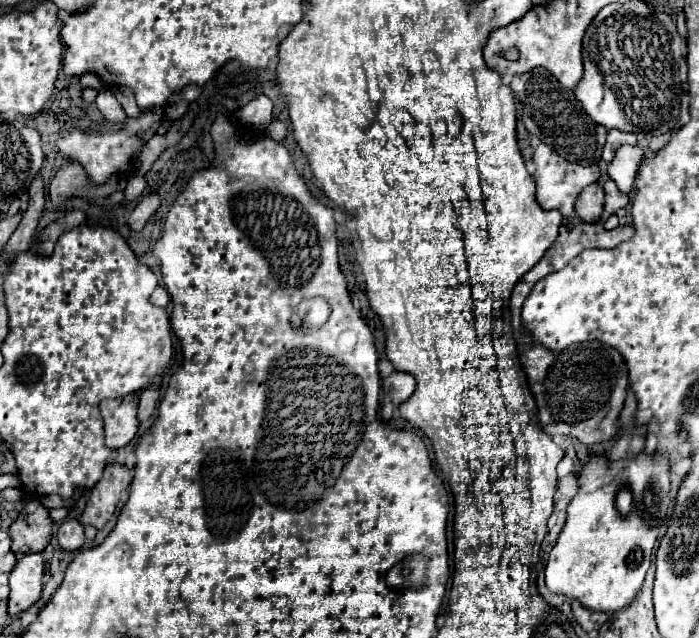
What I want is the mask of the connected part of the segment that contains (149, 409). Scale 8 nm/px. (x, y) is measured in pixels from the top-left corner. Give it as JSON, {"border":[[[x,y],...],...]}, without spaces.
{"border":[[[147,388],[147,390],[141,394],[139,410],[137,410],[137,418],[139,418],[139,422],[145,422],[145,420],[153,414],[155,404],[157,404],[157,398],[159,398],[159,392],[157,392],[157,390],[151,390],[151,388]]]}

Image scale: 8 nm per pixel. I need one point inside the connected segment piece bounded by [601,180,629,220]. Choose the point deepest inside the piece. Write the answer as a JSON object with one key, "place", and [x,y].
{"place":[614,199]}

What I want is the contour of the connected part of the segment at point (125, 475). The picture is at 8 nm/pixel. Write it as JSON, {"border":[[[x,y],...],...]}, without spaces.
{"border":[[[107,464],[103,478],[93,486],[85,512],[81,516],[81,524],[93,524],[95,528],[103,528],[107,520],[113,516],[121,492],[131,484],[133,470],[125,464]]]}

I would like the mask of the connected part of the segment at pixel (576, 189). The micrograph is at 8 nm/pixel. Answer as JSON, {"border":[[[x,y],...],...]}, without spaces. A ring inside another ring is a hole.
{"border":[[[539,144],[533,148],[533,162],[537,166],[535,172],[535,186],[537,186],[537,202],[543,210],[553,210],[557,208],[563,216],[571,216],[575,212],[575,200],[581,194],[581,190],[593,182],[599,180],[601,170],[597,166],[581,166],[581,164],[571,164],[565,158],[561,158],[553,148],[547,144]]]}

